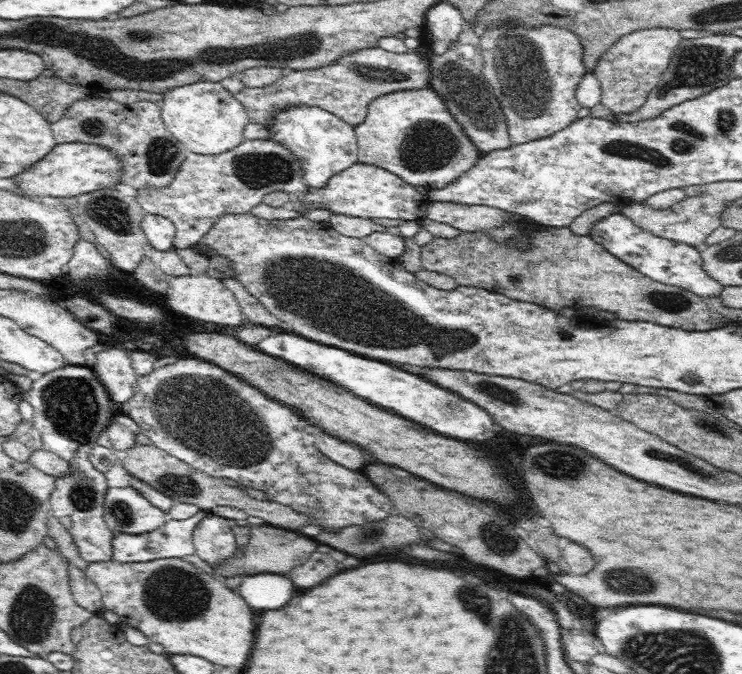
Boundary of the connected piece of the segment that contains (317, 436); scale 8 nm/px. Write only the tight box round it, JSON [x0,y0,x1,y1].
[304,424,365,471]

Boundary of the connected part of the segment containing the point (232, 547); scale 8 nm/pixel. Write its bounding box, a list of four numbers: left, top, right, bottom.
[193,512,237,564]

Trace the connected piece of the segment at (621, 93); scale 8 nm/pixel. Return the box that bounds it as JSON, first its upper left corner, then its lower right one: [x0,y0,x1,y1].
[593,28,682,115]

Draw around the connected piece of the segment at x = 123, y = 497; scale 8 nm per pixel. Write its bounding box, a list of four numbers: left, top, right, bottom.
[104,488,168,534]

